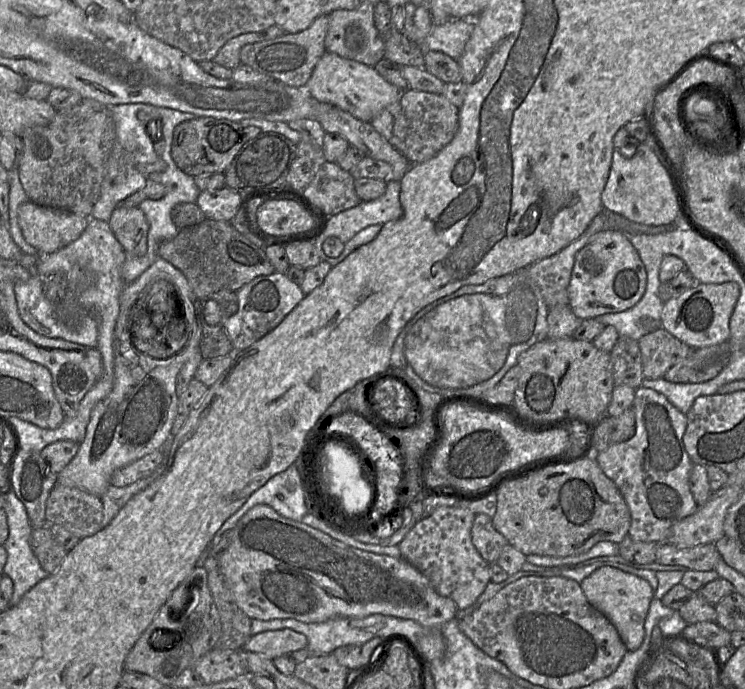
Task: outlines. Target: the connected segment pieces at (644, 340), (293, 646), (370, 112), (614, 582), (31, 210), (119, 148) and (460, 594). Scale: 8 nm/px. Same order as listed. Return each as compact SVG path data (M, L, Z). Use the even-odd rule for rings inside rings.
M664 328L643 335L638 341L643 375L646 379L663 378L667 370L687 357L692 348Z
M284 628L252 635L243 648L274 660L306 647L308 640L304 634Z
M327 51L315 64L304 89L318 102L338 107L363 122L371 122L388 105L397 101L401 94L374 67Z
M603 566L585 578L580 586L589 604L602 613L616 628L627 650L638 650L644 641L644 623L654 598L651 585L636 575L611 566Z
M32 201L18 209L18 224L26 242L41 254L53 253L76 240L87 225L81 215L39 206Z
M129 103L110 106L116 127L116 139L106 162L99 198L92 210L92 217L108 223L113 210L128 196L142 190L147 182L161 183L166 186L166 193L178 182L194 181L194 177L181 171L171 157L171 144L175 127L183 121L195 118L192 113L159 107L144 103Z
M460 506L439 507L430 516L418 520L397 545L402 558L429 580L437 594L452 599L459 611L471 607L491 582L491 565L482 558L471 540L475 515L469 509Z

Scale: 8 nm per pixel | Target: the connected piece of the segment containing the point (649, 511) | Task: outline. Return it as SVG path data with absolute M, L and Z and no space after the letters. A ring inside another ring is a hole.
M643 386L635 389L633 408L635 434L591 456L614 482L628 505L628 536L634 541L661 544L667 541L675 523L692 515L698 508L689 487L694 463L683 444L687 416L663 394Z

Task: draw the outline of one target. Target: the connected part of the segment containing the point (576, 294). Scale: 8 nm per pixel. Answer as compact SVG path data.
M604 230L594 234L575 254L568 284L569 306L581 320L633 307L646 288L646 271L637 250L621 231Z

